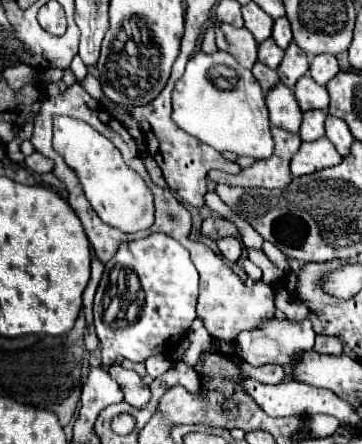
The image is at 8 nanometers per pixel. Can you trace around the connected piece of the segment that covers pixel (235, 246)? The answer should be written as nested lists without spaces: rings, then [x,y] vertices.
[[[219,239],[217,247],[219,247],[221,255],[231,263],[237,263],[243,257],[243,245],[237,239]]]

